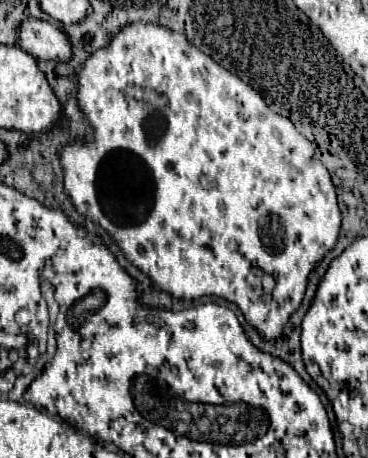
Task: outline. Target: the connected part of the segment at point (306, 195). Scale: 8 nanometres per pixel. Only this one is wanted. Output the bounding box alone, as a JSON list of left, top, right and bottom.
[60,22,340,338]

